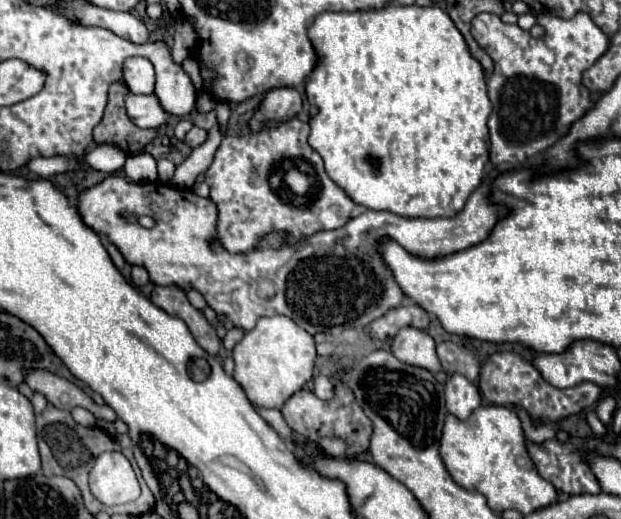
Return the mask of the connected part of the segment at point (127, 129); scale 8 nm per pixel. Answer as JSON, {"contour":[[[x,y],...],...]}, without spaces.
{"contour":[[[114,82],[110,86],[108,106],[104,112],[102,122],[94,128],[94,142],[96,144],[114,144],[124,154],[140,154],[144,152],[146,144],[158,136],[158,130],[140,130],[126,114],[126,96],[128,88],[124,82]]]}

